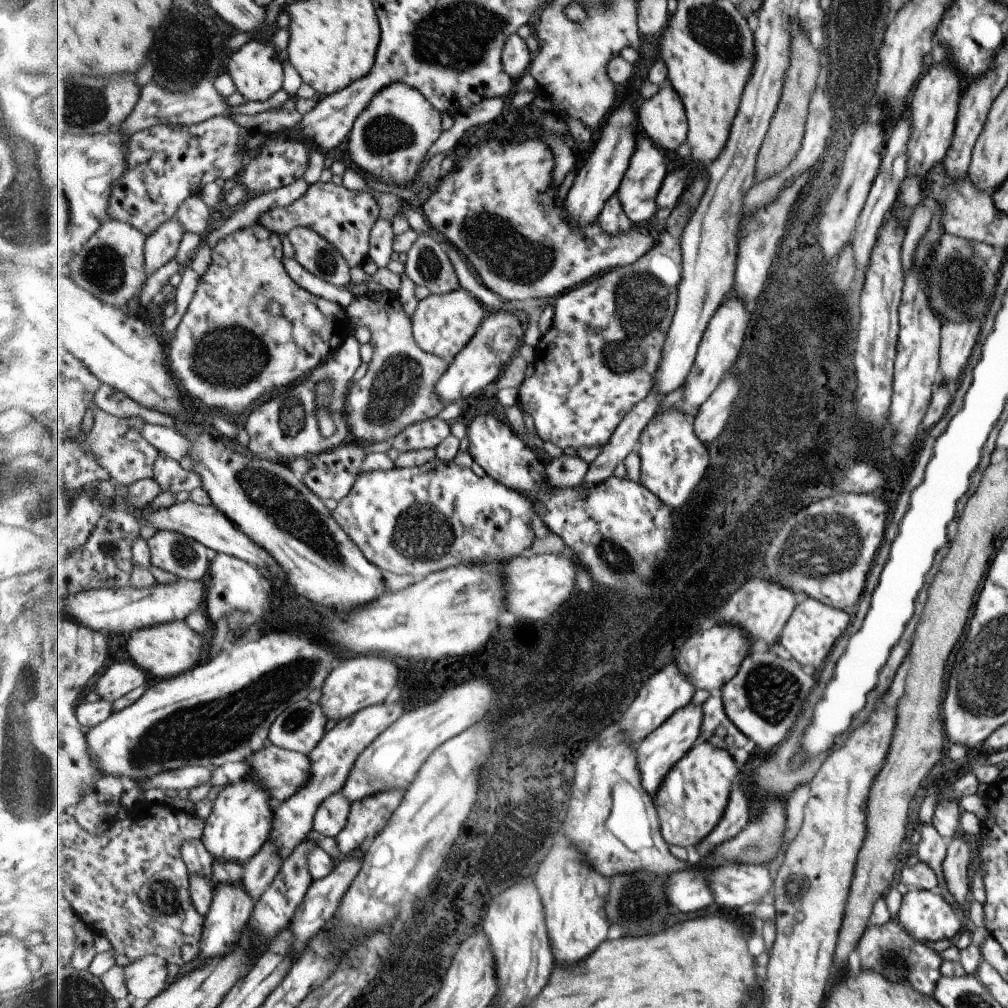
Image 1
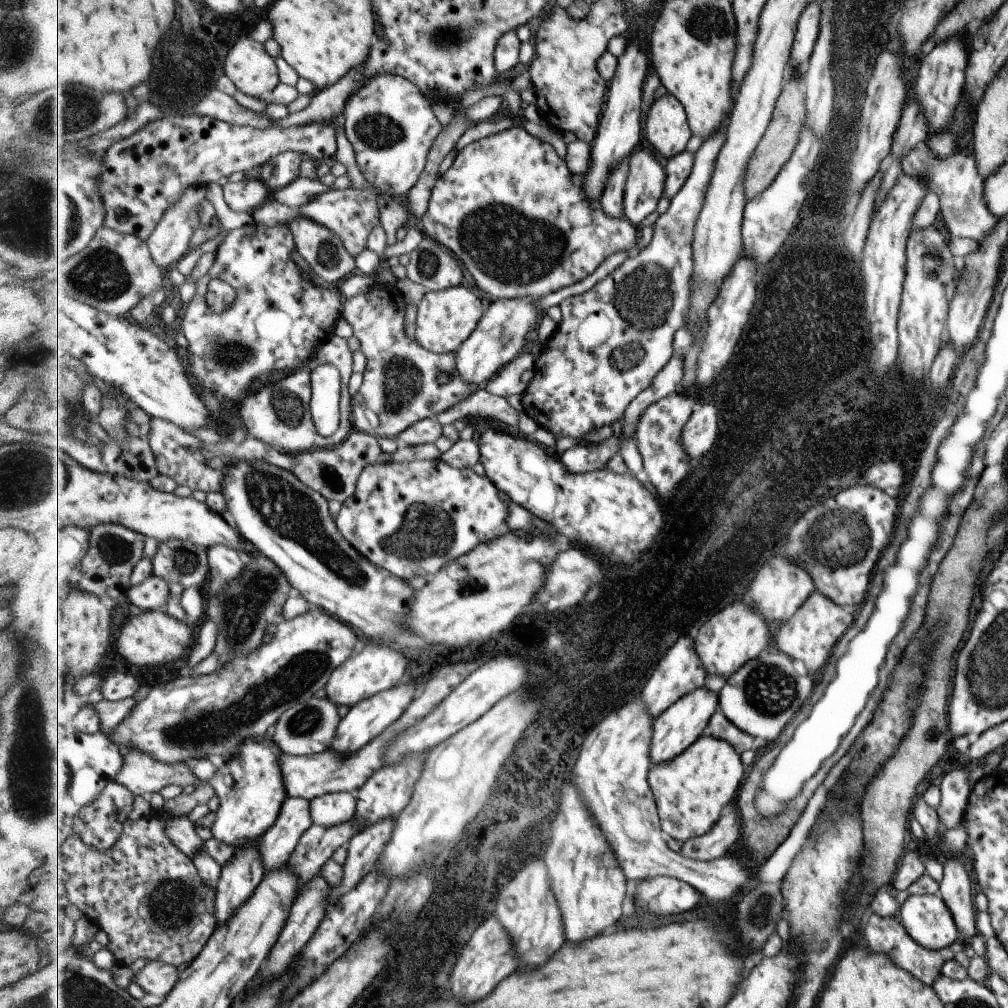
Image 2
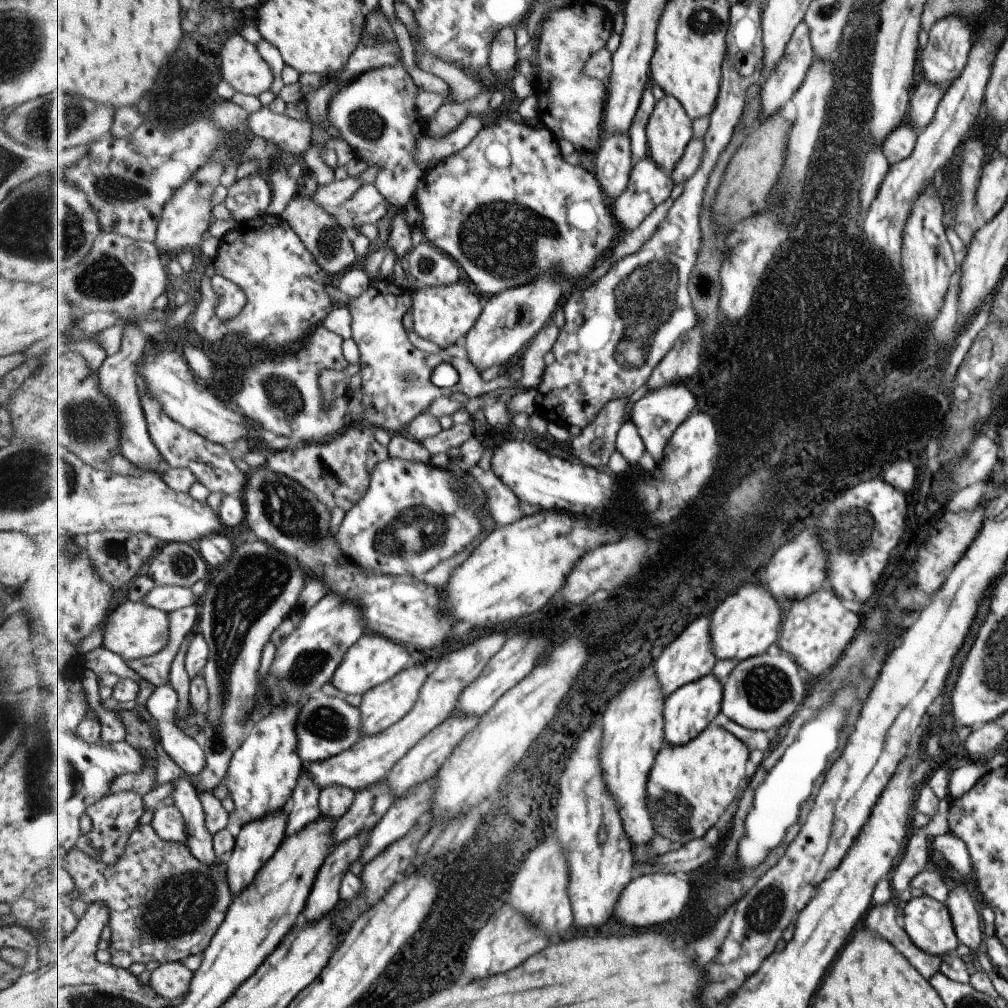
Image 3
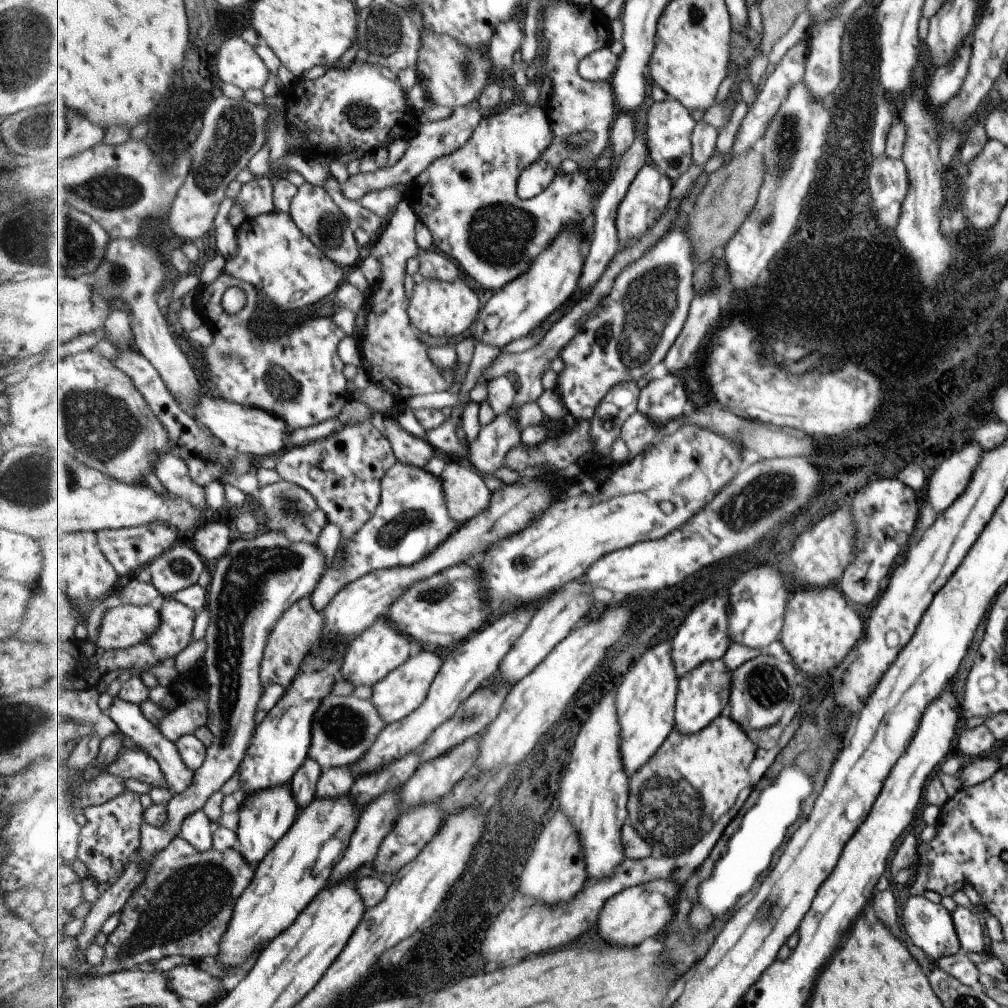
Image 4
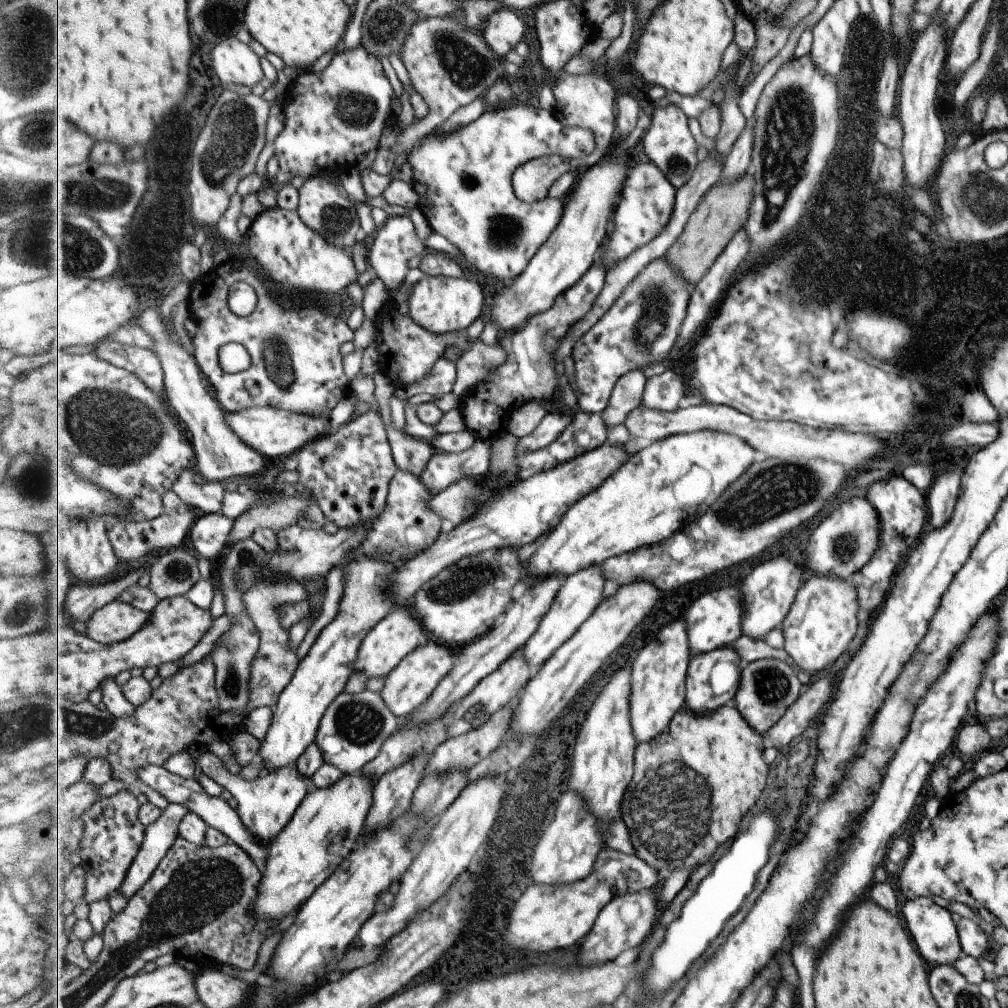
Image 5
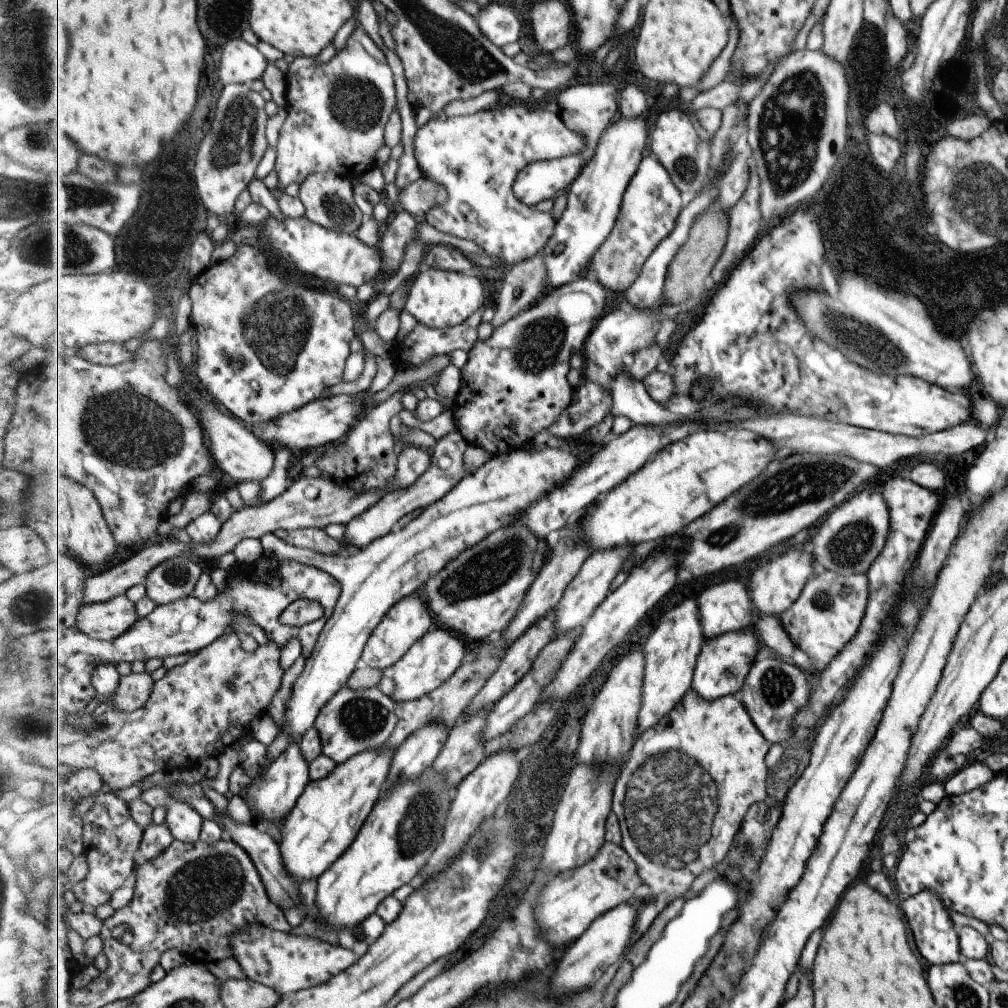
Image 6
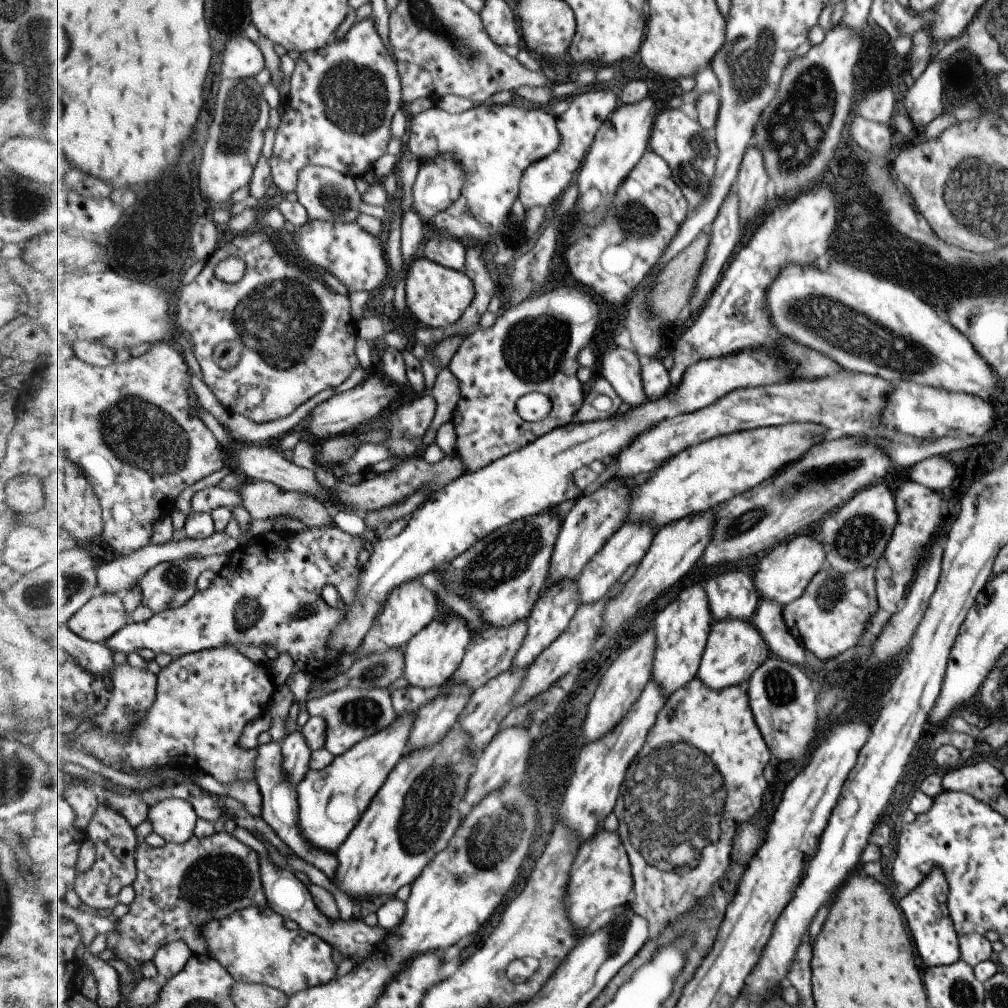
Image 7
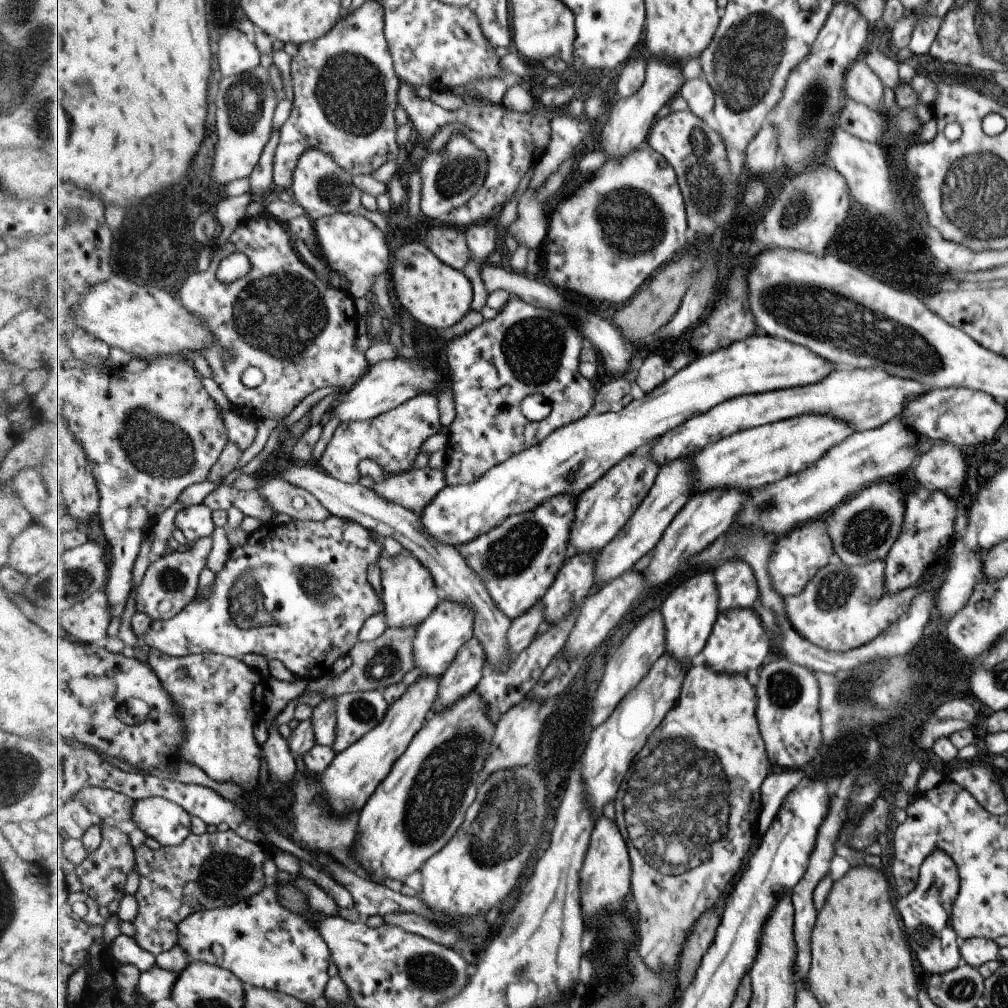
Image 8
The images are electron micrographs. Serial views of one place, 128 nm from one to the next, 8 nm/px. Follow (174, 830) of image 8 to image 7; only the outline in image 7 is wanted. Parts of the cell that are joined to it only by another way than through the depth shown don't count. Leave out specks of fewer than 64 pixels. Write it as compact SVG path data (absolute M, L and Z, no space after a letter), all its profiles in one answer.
M170 797L151 807L149 819L153 831L169 842L185 843L195 835L200 817L189 800Z

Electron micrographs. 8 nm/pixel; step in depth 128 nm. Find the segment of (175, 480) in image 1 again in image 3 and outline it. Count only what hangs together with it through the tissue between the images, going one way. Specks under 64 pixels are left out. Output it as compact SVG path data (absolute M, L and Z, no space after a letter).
M139 378L140 397L144 413L148 422L150 435L161 454L166 458L170 471L188 471L195 473L198 481L201 481L212 492L223 492L235 498L242 498L248 485L248 476L243 470L239 470L233 462L233 451L227 450L225 445L215 443L207 437L184 427L183 424L171 418L156 396L148 393L143 378Z

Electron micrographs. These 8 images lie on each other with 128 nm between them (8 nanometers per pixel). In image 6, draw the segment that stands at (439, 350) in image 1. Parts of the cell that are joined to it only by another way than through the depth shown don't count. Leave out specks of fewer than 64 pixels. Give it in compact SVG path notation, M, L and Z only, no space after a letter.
M421 268L410 282L403 310L411 314L417 323L431 328L447 330L458 327L485 306L485 288L479 279L459 272Z

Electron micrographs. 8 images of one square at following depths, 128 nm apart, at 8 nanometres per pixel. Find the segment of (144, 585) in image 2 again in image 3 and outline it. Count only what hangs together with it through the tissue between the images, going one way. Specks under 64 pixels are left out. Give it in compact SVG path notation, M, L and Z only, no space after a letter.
M156 585L143 600L144 603L164 610L167 614L185 607L199 606L200 601L191 587L163 585Z

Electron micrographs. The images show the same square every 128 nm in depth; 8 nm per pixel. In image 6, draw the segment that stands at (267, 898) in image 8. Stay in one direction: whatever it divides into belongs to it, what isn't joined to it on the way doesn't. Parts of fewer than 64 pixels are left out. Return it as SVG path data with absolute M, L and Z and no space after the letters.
M255 924L239 932L231 942L231 948L234 949L234 959L250 980L269 986L283 995L292 995L299 990L326 983L362 958L341 944L329 944L307 935L295 936L263 924Z

